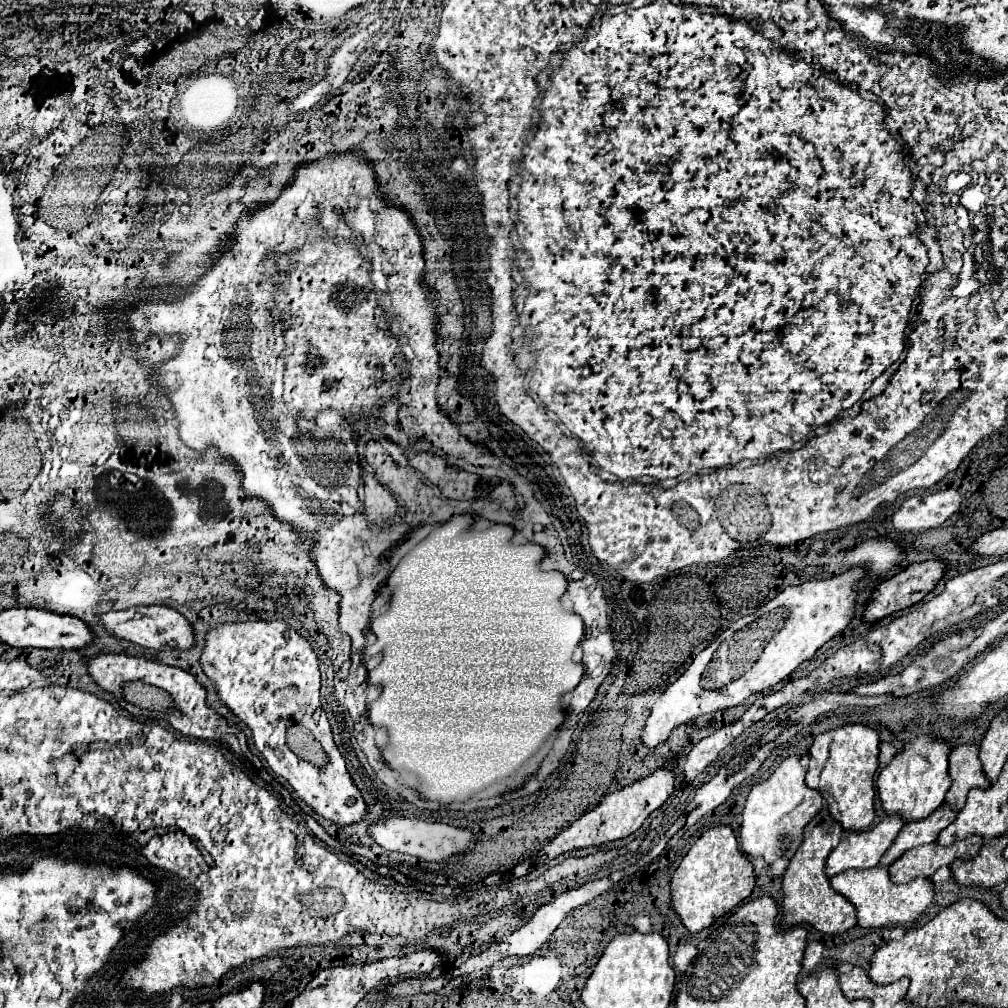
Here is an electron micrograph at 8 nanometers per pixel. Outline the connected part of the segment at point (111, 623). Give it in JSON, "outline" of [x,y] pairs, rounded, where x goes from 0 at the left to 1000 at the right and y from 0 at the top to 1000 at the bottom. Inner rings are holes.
{"outline":[[[131,601],[127,605],[117,607],[105,607],[99,611],[101,619],[107,627],[111,627],[117,633],[135,637],[145,643],[155,645],[188,645],[192,641],[192,623],[190,619],[173,603],[167,601]]]}

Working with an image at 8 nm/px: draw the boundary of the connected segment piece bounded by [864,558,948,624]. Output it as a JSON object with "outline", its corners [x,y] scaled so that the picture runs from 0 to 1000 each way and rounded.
{"outline":[[[923,554],[923,556],[919,556],[919,558],[903,560],[899,565],[891,567],[889,571],[885,571],[885,573],[879,575],[879,577],[875,577],[875,579],[869,583],[869,587],[865,589],[865,593],[863,593],[863,597],[861,597],[861,603],[859,603],[859,607],[857,607],[859,619],[865,619],[865,617],[869,617],[869,615],[877,613],[877,611],[881,611],[881,609],[885,609],[885,607],[903,603],[905,599],[913,597],[913,595],[937,573],[938,563],[940,563],[940,560],[938,560],[937,556],[933,556],[933,554]]]}

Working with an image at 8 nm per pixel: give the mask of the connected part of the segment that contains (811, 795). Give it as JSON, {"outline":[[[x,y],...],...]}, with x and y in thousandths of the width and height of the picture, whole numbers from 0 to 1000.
{"outline":[[[782,750],[772,758],[772,762],[754,778],[748,778],[738,806],[736,806],[736,819],[734,819],[734,843],[742,849],[756,849],[762,857],[772,851],[786,851],[792,839],[796,837],[796,823],[813,806],[817,800],[817,792],[813,786],[802,782],[798,778],[800,762],[794,750]]]}

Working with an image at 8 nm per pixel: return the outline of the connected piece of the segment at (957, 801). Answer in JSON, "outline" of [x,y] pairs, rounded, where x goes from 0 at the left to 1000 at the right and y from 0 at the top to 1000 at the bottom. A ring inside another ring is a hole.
{"outline":[[[948,738],[942,748],[942,770],[944,782],[938,788],[938,796],[948,804],[954,802],[962,782],[980,782],[982,774],[976,768],[972,756],[972,742],[968,738]]]}

